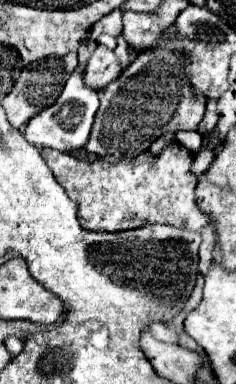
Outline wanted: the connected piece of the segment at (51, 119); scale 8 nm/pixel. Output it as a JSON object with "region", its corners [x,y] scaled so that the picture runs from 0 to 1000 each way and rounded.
{"region":[[[305,193],[305,203],[280,214],[263,245],[246,250],[246,260],[220,276],[161,292],[110,323],[102,354],[153,385],[237,385],[254,396],[305,396],[322,385],[347,385],[373,370],[407,286],[415,286],[407,234],[381,234],[373,224],[356,224],[347,193]]]}

